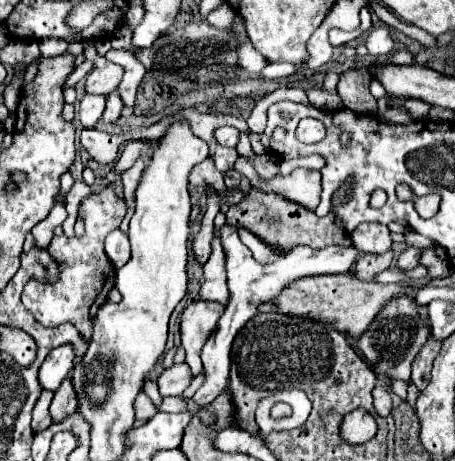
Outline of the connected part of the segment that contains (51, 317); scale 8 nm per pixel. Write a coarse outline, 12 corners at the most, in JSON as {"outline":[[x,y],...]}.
{"outline":[[115,188],[79,206],[81,238],[53,236],[55,282],[31,280],[23,304],[43,326],[91,340],[115,282],[103,242],[127,204]]}

